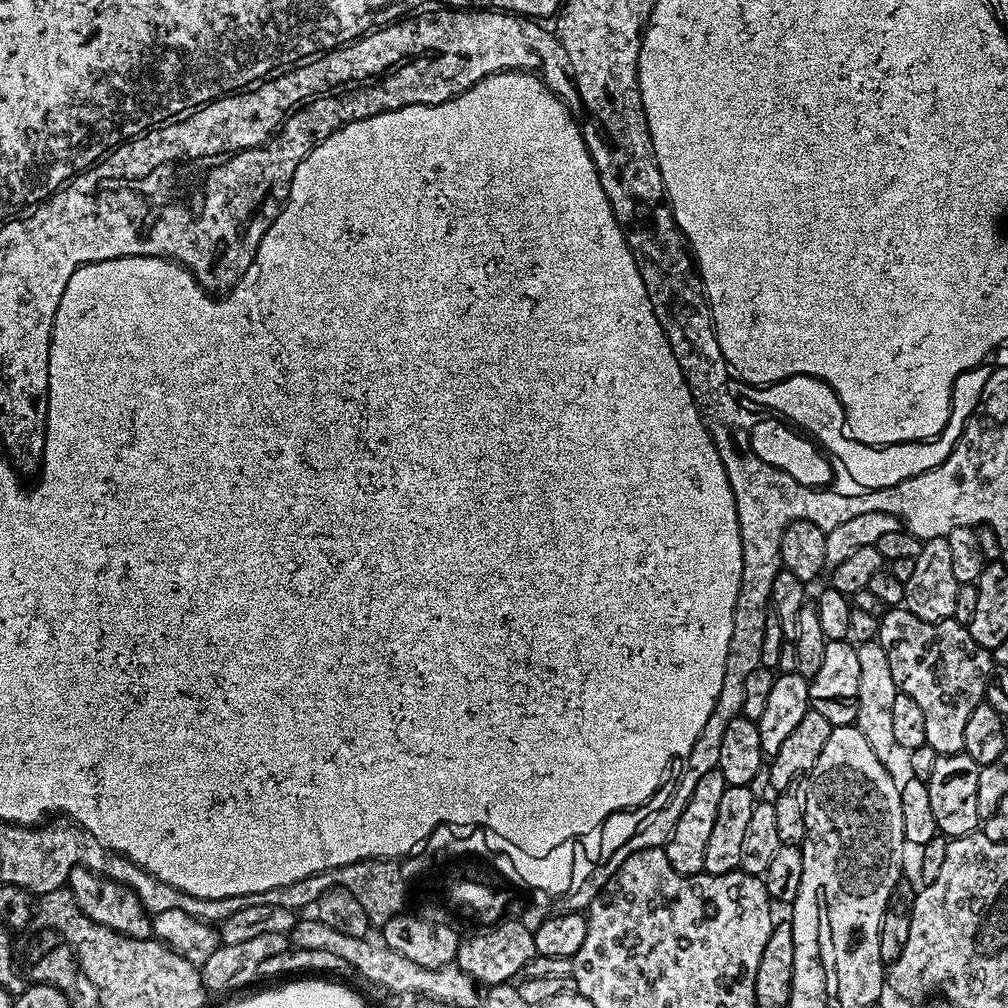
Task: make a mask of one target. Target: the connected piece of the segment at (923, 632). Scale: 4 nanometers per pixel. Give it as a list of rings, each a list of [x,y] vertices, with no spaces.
[[[904,606],[889,607],[879,617],[878,643],[886,650],[886,658],[890,658],[890,674],[894,674],[897,689],[922,706],[922,718],[926,718],[924,743],[941,756],[952,756],[964,751],[966,722],[970,722],[970,714],[974,714],[977,706],[986,700],[988,679],[994,669],[993,653],[974,642],[967,627],[956,619],[926,622]]]

